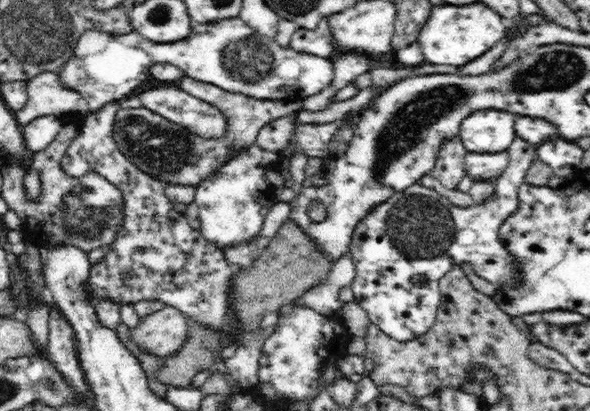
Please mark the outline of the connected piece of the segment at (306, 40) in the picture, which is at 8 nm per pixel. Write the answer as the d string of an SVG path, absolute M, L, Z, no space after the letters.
M323 17L313 31L303 28L296 30L290 46L301 53L332 59L335 56L335 40L332 39L331 27L328 26L328 17Z

